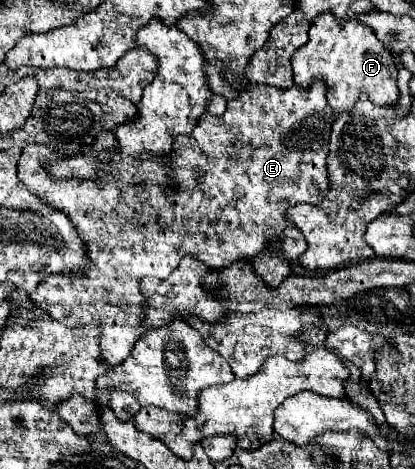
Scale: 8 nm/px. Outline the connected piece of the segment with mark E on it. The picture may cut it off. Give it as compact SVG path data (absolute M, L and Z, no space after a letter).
M315 81L311 89L253 85L241 91L237 99L229 101L221 117L203 113L189 135L177 135L171 155L163 155L163 159L143 159L143 163L139 163L139 159L119 159L115 155L117 165L111 179L55 179L47 167L55 163L55 159L67 155L45 143L27 145L17 163L17 179L33 195L51 203L51 207L63 211L71 219L87 251L87 267L83 271L49 275L31 293L33 303L67 327L101 325L101 355L111 365L119 365L141 337L139 327L145 309L137 285L141 277L151 275L167 279L183 255L197 257L213 269L227 267L241 259L253 259L259 253L283 253L287 261L295 261L307 249L307 241L291 223L283 221L283 211L295 203L319 203L323 199L329 187L325 157L333 121L335 113L331 113L327 105L323 81Z

